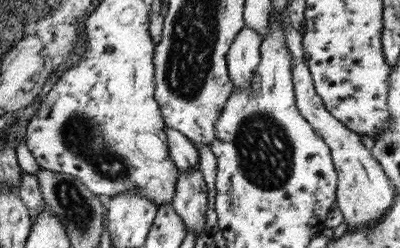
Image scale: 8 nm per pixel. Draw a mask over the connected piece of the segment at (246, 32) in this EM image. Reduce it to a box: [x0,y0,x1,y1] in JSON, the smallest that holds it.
[225,26,261,91]

